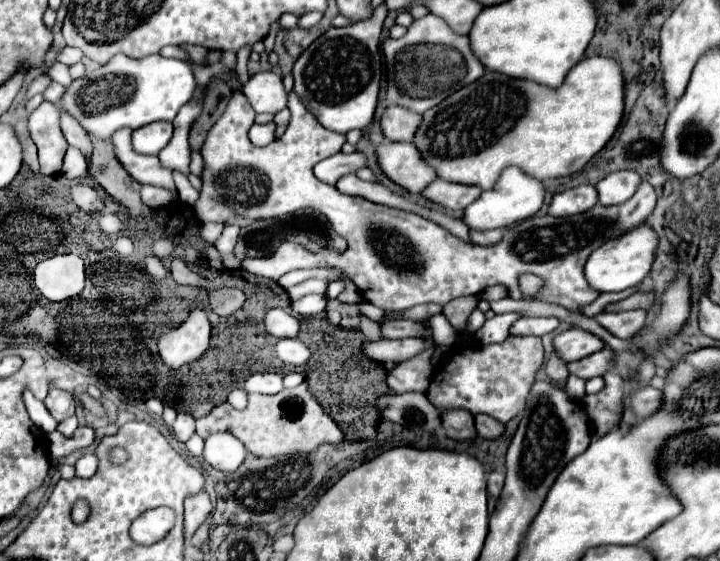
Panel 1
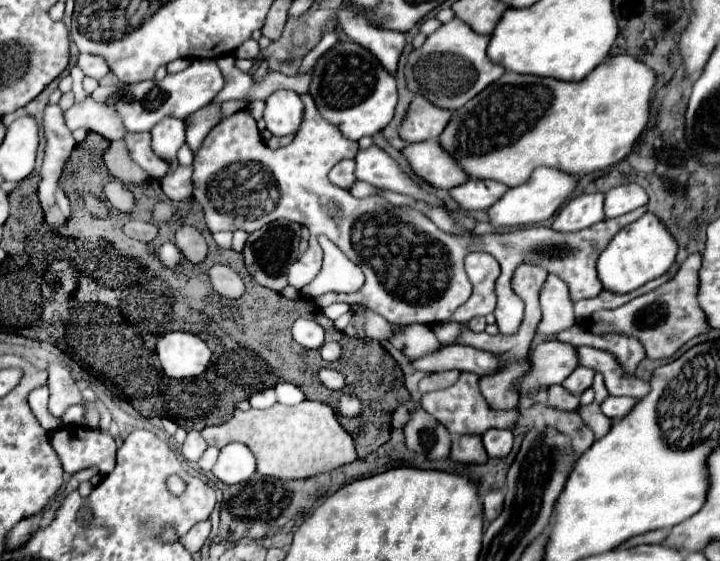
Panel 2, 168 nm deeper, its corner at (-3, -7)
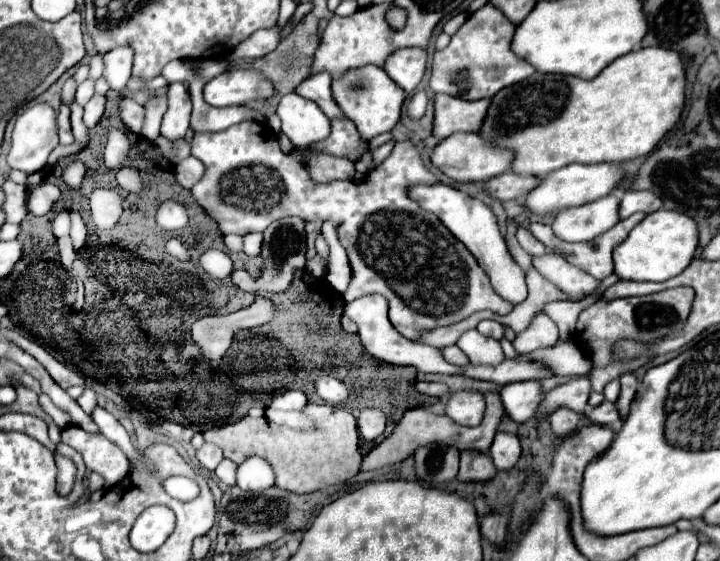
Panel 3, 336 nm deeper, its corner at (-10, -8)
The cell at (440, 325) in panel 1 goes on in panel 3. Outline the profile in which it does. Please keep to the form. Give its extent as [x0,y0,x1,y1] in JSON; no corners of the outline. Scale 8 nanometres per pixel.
[456,329,504,365]

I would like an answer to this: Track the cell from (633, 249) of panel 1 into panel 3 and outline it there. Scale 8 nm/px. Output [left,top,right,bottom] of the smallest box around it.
[614,209,696,281]

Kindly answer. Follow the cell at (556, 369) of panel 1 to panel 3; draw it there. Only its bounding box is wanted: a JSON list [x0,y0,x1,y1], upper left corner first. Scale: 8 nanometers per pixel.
[550,407,578,437]

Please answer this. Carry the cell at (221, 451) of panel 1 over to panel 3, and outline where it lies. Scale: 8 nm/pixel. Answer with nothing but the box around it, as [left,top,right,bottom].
[236,457,274,491]

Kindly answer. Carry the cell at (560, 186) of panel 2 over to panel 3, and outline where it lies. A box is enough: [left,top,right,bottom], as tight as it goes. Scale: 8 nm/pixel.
[524,163,622,215]

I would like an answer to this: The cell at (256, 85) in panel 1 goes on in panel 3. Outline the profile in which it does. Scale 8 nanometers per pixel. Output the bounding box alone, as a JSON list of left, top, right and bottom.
[276,93,330,145]

